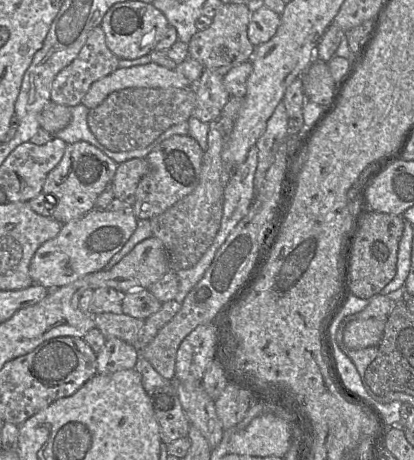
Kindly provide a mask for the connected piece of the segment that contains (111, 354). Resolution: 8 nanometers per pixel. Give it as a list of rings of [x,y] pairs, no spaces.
[[[107,338],[102,349],[96,353],[97,372],[112,374],[121,370],[134,369],[139,351],[119,338]]]

